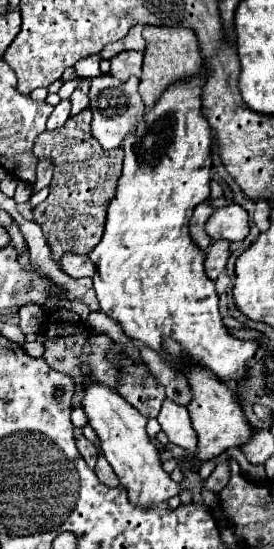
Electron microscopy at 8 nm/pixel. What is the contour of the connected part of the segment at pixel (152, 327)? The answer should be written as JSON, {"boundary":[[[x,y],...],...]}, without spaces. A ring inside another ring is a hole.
{"boundary":[[[196,77],[196,79],[188,79],[188,81],[182,81],[182,83],[174,83],[168,87],[168,91],[164,91],[164,95],[160,97],[160,101],[156,103],[156,107],[152,111],[148,111],[142,119],[142,123],[138,125],[136,133],[134,135],[128,135],[122,143],[122,149],[124,149],[124,169],[122,169],[122,175],[118,179],[118,191],[110,203],[110,209],[108,209],[108,217],[106,217],[106,229],[104,229],[104,237],[102,241],[90,251],[90,259],[96,263],[96,277],[94,277],[94,291],[96,291],[96,297],[98,297],[98,303],[100,303],[100,309],[110,317],[114,319],[122,331],[130,337],[130,339],[136,339],[140,341],[142,345],[150,347],[154,353],[158,353],[162,357],[164,363],[168,363],[178,375],[182,375],[184,367],[204,367],[208,369],[214,377],[218,377],[222,383],[226,381],[232,381],[232,383],[240,383],[244,381],[244,375],[248,371],[248,359],[254,357],[254,353],[258,351],[258,341],[256,339],[238,339],[234,337],[226,325],[222,323],[222,317],[220,317],[220,311],[218,311],[218,295],[214,291],[214,281],[206,277],[204,273],[204,251],[200,251],[192,239],[190,239],[190,233],[188,233],[188,221],[190,221],[190,215],[192,215],[192,209],[206,201],[210,197],[210,127],[202,115],[202,109],[200,109],[200,93],[202,93],[202,77]],[[164,339],[174,339],[180,343],[182,347],[182,355],[186,359],[186,363],[180,363],[178,357],[172,357],[170,353],[164,351]]]}

